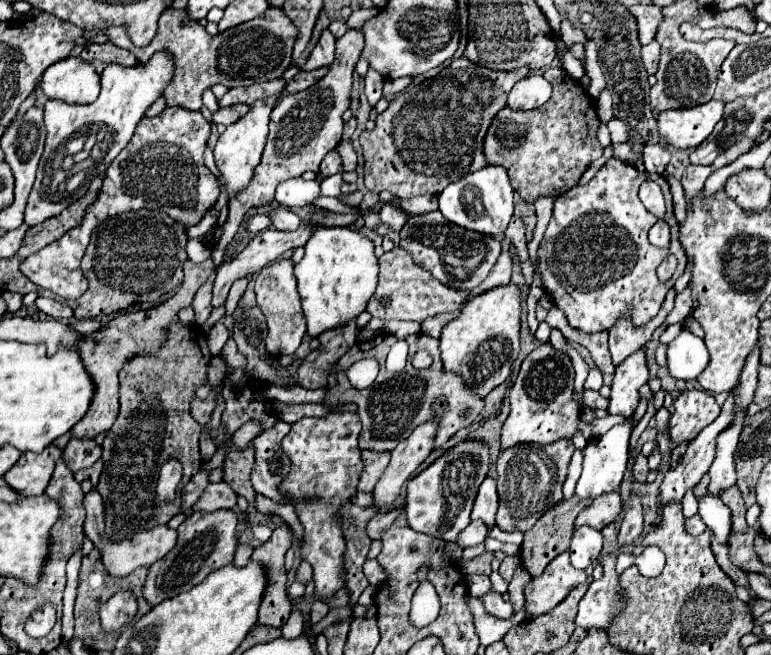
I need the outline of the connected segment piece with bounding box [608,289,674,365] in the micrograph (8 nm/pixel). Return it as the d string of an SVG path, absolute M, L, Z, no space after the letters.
M674 289L666 295L664 303L662 303L662 309L658 311L658 315L646 323L644 327L634 327L628 319L620 319L610 331L610 355L612 355L612 363L614 365L620 365L628 355L636 353L650 337L652 333L664 323L666 315L672 311L674 307Z

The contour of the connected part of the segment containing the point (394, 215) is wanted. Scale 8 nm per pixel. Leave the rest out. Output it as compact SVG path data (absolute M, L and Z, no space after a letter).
M382 205L382 209L380 209L380 219L382 219L384 223L388 223L394 231L400 231L402 225L406 223L406 217L404 217L396 207L392 207L392 205Z

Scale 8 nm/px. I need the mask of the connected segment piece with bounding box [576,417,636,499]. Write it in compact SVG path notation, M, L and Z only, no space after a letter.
M630 417L620 425L614 425L608 433L594 437L588 441L588 445L584 447L584 463L582 463L582 475L578 479L576 485L576 493L578 497L598 497L610 491L616 491L622 483L622 475L626 471L626 463L628 463L628 439L632 429L636 427L636 421Z

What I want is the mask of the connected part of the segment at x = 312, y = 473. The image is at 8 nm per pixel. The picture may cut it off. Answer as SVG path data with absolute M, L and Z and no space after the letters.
M332 411L320 419L300 419L282 441L282 451L290 457L292 467L280 489L296 499L294 509L304 527L302 559L314 569L316 595L320 601L326 601L344 585L344 537L336 511L350 503L350 497L356 493L354 487L358 483L358 473L362 471L358 433L360 417L356 413Z

